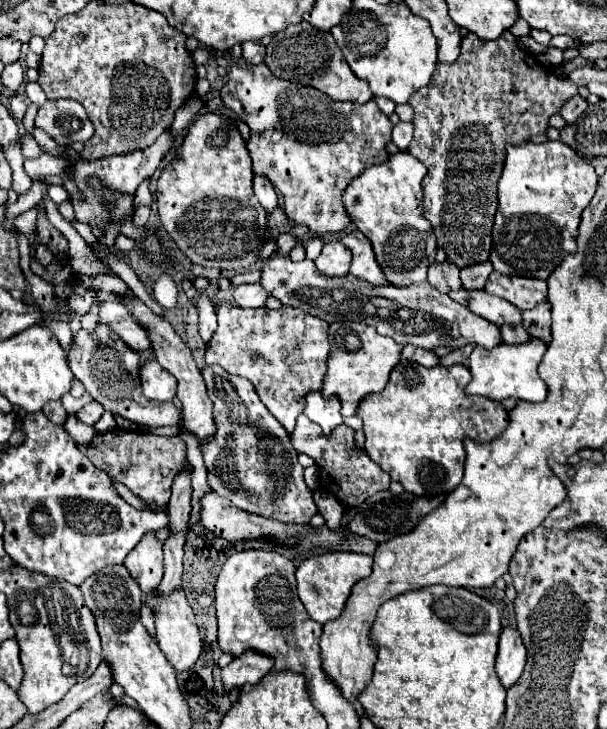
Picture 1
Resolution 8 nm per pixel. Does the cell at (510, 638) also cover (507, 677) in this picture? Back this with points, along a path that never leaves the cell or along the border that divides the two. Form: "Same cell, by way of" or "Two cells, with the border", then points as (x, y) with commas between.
Same cell, by way of (505, 659)

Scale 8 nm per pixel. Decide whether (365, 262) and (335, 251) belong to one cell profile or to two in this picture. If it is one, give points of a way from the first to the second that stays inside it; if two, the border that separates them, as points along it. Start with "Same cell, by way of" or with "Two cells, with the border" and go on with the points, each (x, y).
Two cells, with the border (339, 237), (340, 241), (349, 247), (350, 253), (353, 255), (350, 273)

